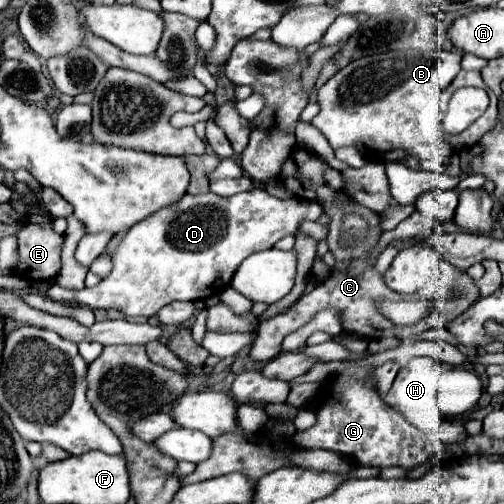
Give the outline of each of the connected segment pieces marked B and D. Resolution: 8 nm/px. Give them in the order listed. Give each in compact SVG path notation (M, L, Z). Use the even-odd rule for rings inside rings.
M444 49L426 53L388 51L376 55L376 71L374 57L356 59L318 89L320 113L312 119L312 125L328 139L332 149L350 145L368 161L399 162L434 172L434 159L448 165L454 153L446 143L441 119L446 113L442 105L449 104L451 99L446 98L445 90L460 71L460 57L462 53Z
M252 189L232 197L218 197L214 193L206 195L186 193L178 203L160 209L158 213L148 217L148 221L140 221L122 237L116 251L112 253L112 263L114 263L112 273L96 287L82 291L68 291L54 283L46 291L46 297L60 303L70 301L86 305L90 309L118 309L128 317L138 317L138 315L152 317L172 301L200 301L218 295L224 287L230 285L232 275L248 255L272 249L276 241L280 241L282 237L296 235L302 221L318 221L320 215L322 207L314 201L300 197L278 199L268 195L264 189Z

